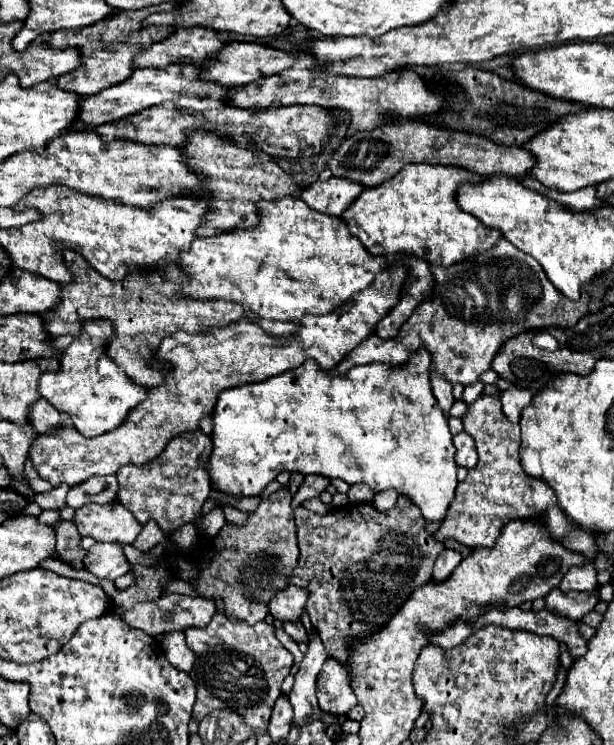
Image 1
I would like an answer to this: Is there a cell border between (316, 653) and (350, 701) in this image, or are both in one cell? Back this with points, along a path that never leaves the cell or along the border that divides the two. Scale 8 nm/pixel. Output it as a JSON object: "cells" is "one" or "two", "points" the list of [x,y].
{"cells":"two","points":[[329,656],[317,678],[318,705],[324,713],[335,715],[338,718]]}

